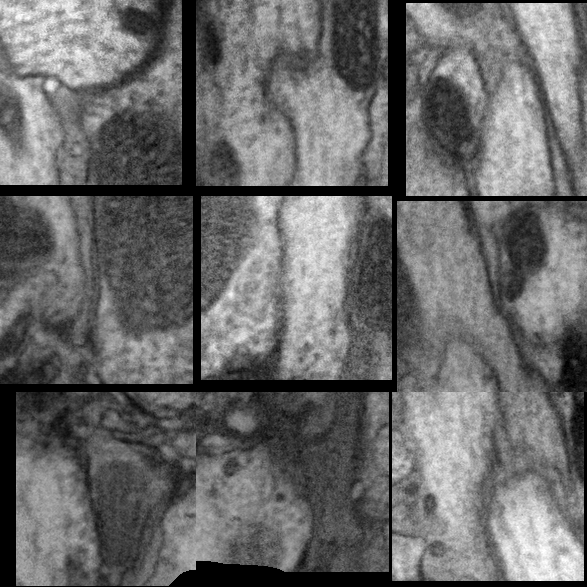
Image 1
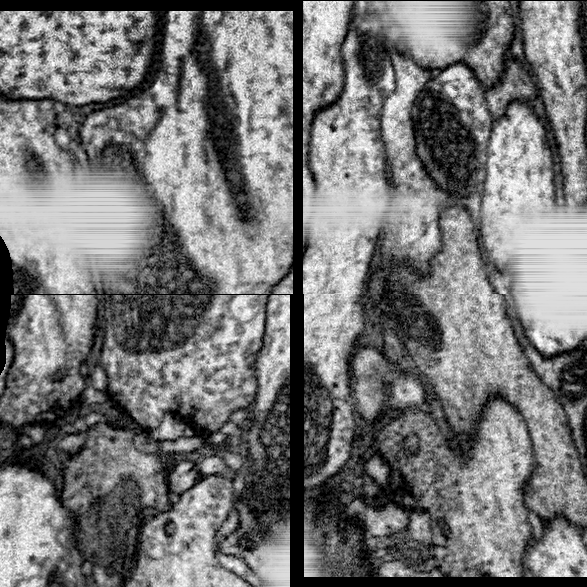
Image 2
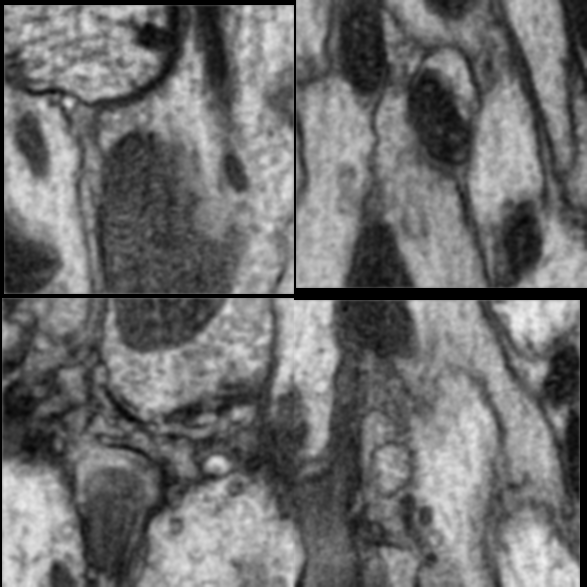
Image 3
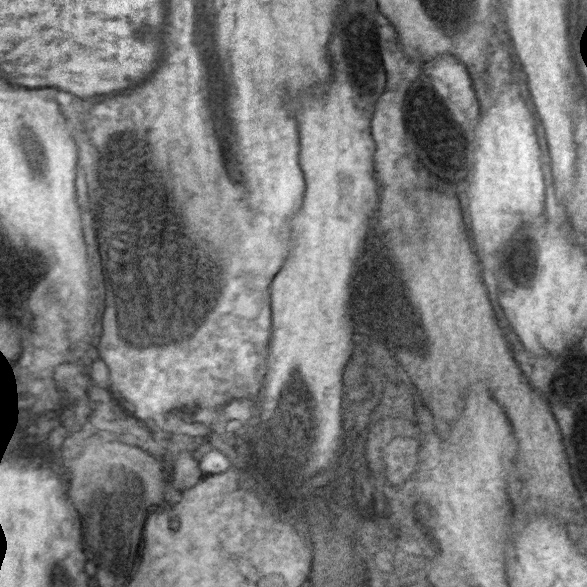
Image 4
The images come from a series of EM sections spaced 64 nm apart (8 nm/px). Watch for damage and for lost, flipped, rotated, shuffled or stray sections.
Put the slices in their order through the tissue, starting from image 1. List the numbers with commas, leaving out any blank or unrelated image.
1, 3, 4, 2

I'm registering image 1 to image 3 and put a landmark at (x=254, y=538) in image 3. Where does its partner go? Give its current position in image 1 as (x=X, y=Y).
(x=250, y=518)

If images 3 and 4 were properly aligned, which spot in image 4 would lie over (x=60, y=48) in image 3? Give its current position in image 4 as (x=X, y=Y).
(x=56, y=43)

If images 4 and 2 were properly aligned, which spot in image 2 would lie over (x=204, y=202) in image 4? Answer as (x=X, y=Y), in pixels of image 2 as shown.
(x=203, y=212)

